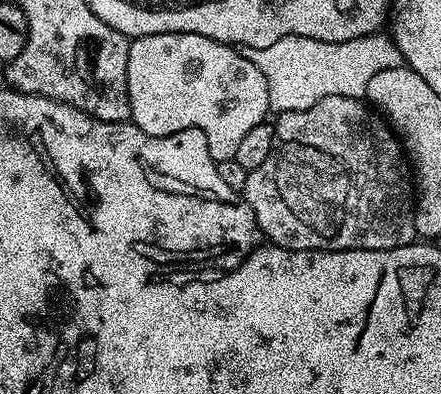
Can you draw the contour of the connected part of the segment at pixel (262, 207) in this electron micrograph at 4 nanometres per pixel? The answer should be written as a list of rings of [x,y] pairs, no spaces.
[[[330,96],[329,98],[321,98],[321,102],[317,102],[305,110],[278,113],[274,126],[273,150],[269,150],[269,158],[265,158],[265,162],[261,162],[261,166],[257,166],[257,170],[247,173],[247,181],[241,193],[242,199],[246,200],[247,205],[253,210],[264,237],[270,243],[279,248],[292,248],[298,252],[389,250],[416,243],[415,209],[417,196],[413,191],[413,169],[405,155],[402,143],[397,139],[396,133],[392,131],[388,121],[382,115],[372,111],[362,99],[354,100],[344,96]]]

